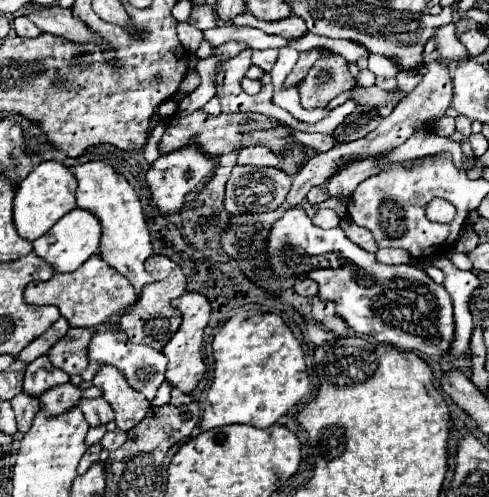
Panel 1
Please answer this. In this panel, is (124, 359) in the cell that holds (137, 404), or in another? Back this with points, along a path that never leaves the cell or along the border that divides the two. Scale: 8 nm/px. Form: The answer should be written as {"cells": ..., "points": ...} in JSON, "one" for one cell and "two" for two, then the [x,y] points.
{"cells":"two","points":[[92,381],[98,371],[99,363],[111,364],[113,367],[120,369],[124,373],[128,384],[134,390],[141,392],[151,403]]}

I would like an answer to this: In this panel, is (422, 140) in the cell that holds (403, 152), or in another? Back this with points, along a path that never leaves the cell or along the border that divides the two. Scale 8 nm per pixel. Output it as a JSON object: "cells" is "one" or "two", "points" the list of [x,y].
{"cells":"one","points":[[414,148]]}

